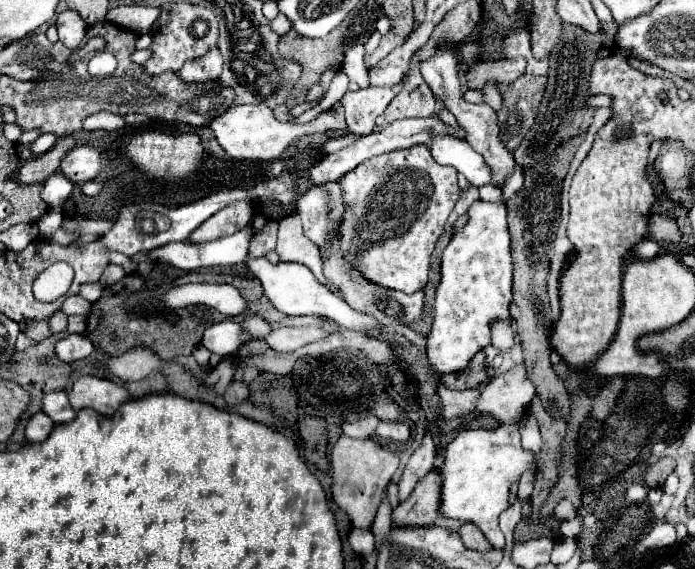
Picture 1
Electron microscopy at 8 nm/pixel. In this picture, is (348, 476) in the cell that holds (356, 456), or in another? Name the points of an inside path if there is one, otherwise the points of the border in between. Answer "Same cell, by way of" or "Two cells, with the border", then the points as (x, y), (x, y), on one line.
Same cell, by way of (357, 468)

